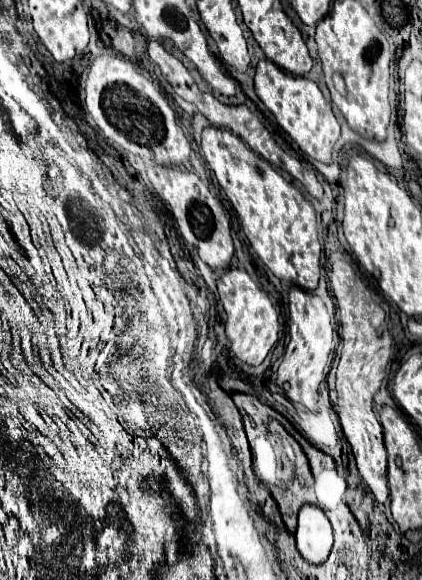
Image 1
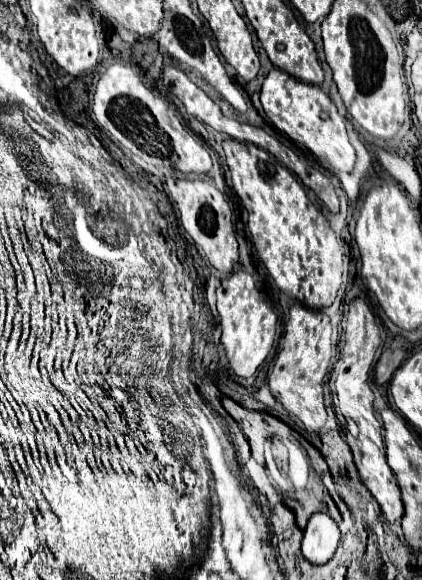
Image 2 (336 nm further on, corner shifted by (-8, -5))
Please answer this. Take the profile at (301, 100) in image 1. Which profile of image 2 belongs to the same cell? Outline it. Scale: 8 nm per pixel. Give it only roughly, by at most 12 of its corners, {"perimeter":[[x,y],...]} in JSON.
{"perimeter":[[271,69],[261,107],[333,171],[353,171],[345,117],[321,87]]}

